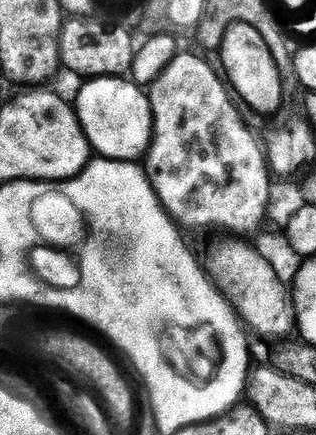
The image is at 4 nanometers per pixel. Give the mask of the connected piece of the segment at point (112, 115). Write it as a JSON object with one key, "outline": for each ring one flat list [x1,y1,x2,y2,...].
{"outline":[[99,76,86,79,82,84,85,85,75,99,75,111,90,149,107,160,140,161,150,151,154,137,148,95,129,78]]}

